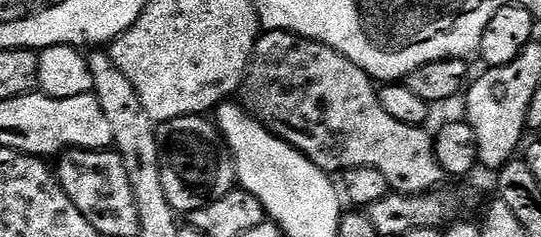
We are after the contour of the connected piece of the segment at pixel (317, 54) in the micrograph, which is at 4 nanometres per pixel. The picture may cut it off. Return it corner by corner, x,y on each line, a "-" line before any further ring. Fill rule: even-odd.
264,31
255,44
255,53
251,56
251,61
247,63
247,72
243,76
243,85
237,93
237,100
242,107
247,109
253,119
264,124
280,140
292,144
298,152
305,154
305,158
309,158
309,162
316,164
322,172
342,174
348,172
350,168
372,168
381,174
385,174
385,182
389,182
392,193
405,196
420,196
422,192
434,192
442,185
439,183
445,180
444,170
435,157
435,142
432,133
430,131
427,133
428,129
423,126
409,126
405,122
397,122
397,118
390,116
386,112
385,106
381,106
376,85
371,77
365,74
365,70
361,70
361,66
349,62
349,58
345,58
337,50
333,50
316,40
306,40
304,36
295,36
291,32

